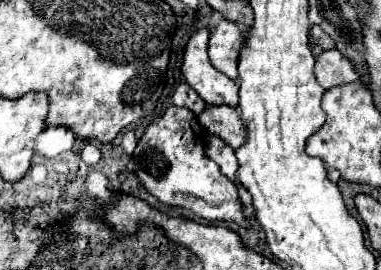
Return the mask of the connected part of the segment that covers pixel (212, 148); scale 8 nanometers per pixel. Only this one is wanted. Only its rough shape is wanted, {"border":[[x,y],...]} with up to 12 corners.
{"border":[[208,136],[208,158],[236,184],[240,164],[218,136]]}

